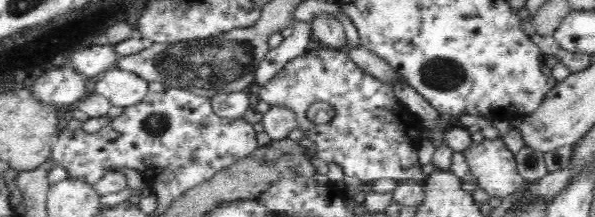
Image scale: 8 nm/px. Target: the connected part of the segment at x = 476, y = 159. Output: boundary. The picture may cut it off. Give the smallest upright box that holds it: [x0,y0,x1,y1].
[465,138,526,199]

